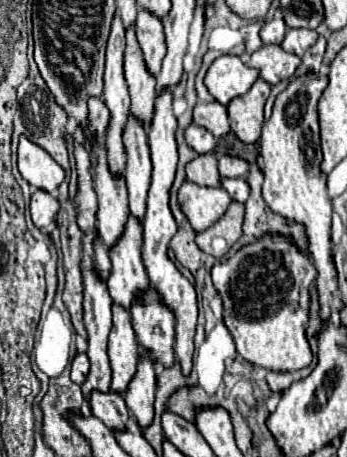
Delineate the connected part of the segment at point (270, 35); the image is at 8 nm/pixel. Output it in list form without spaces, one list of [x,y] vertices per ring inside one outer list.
[[[282,17],[270,19],[270,21],[266,21],[266,23],[262,25],[262,29],[260,29],[262,43],[264,43],[264,45],[268,45],[268,43],[276,43],[276,45],[280,45],[282,39],[284,39],[284,33],[286,33],[286,31],[288,31],[288,27],[286,27],[286,23],[284,23]]]

